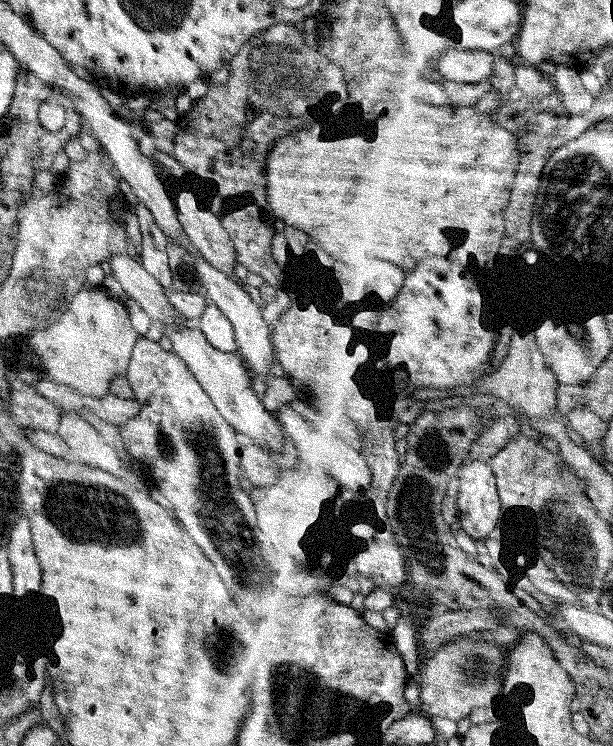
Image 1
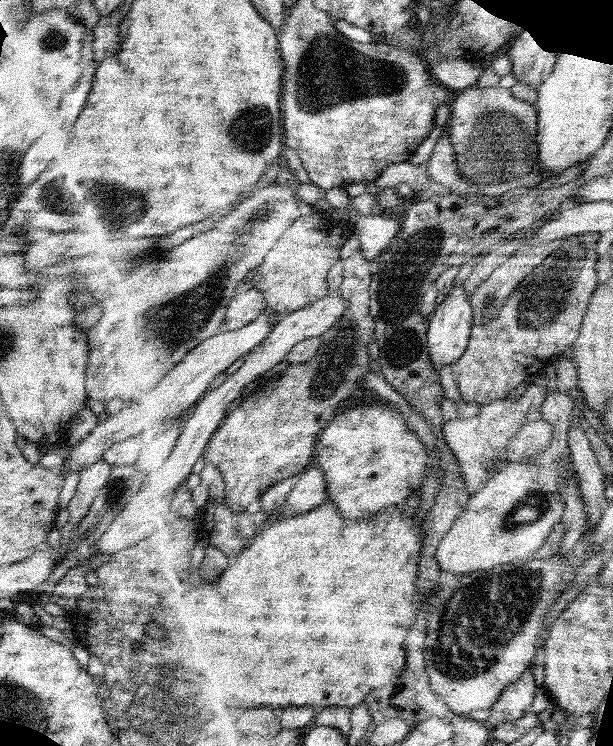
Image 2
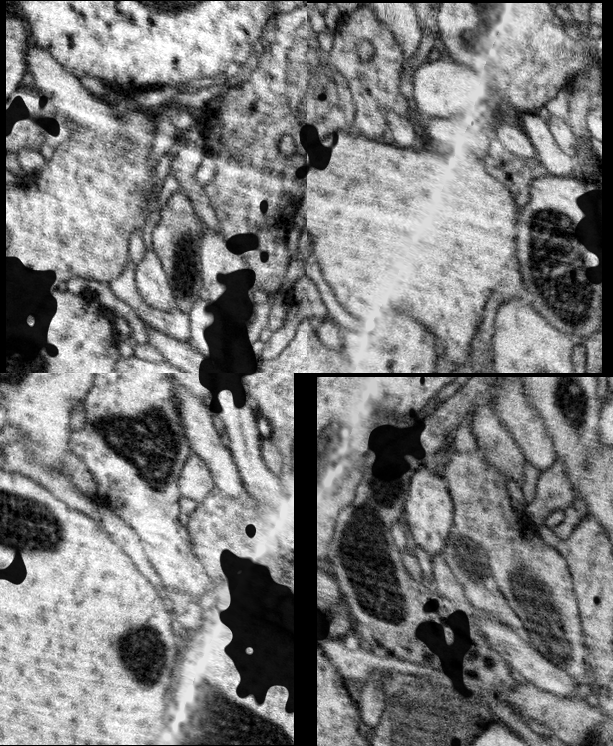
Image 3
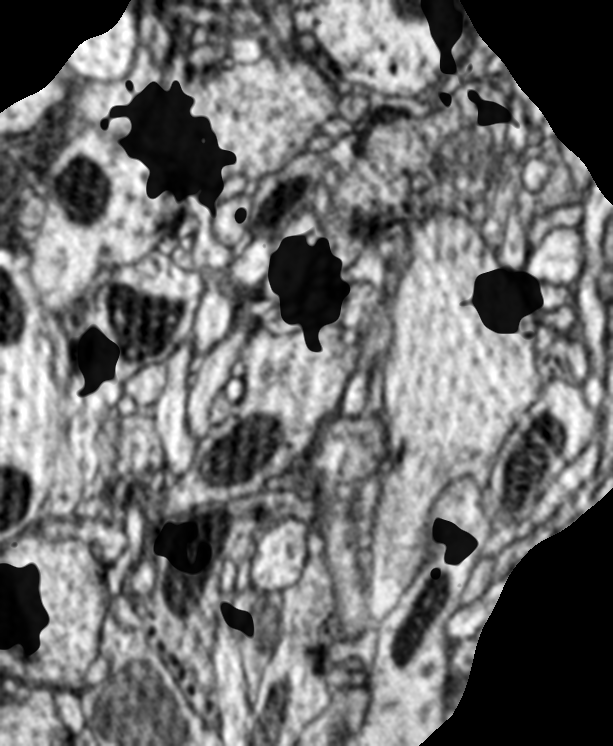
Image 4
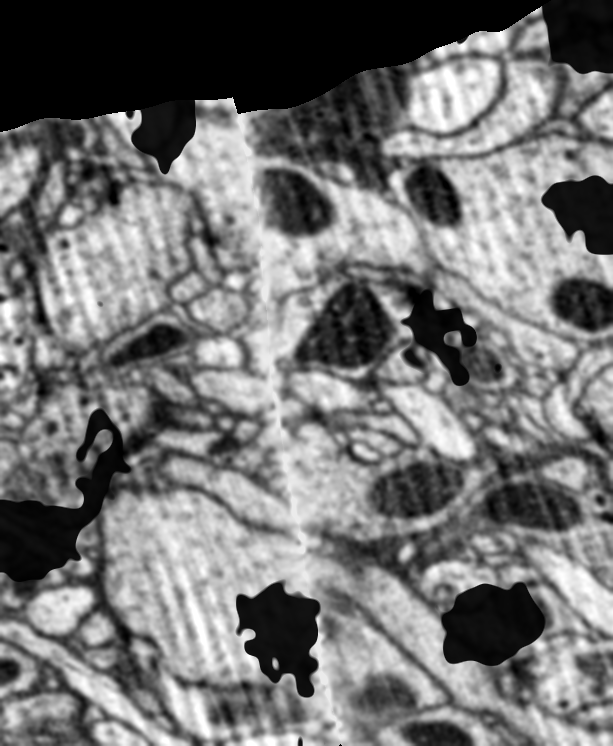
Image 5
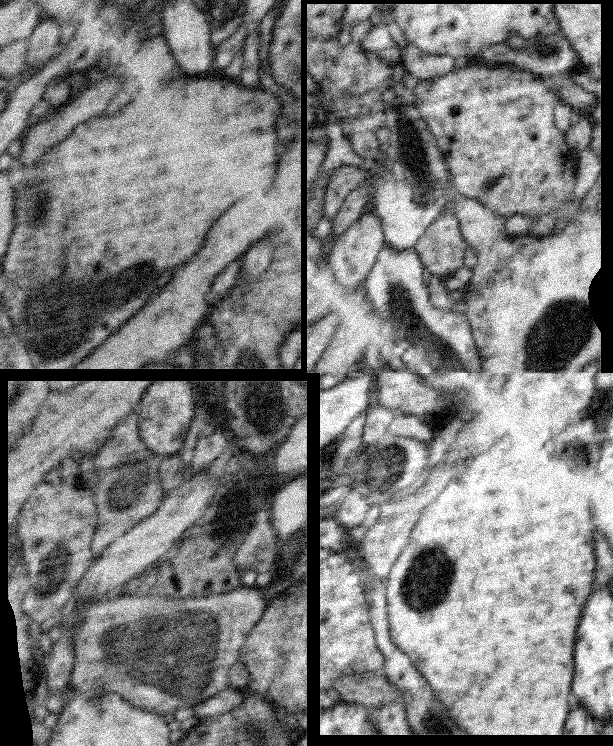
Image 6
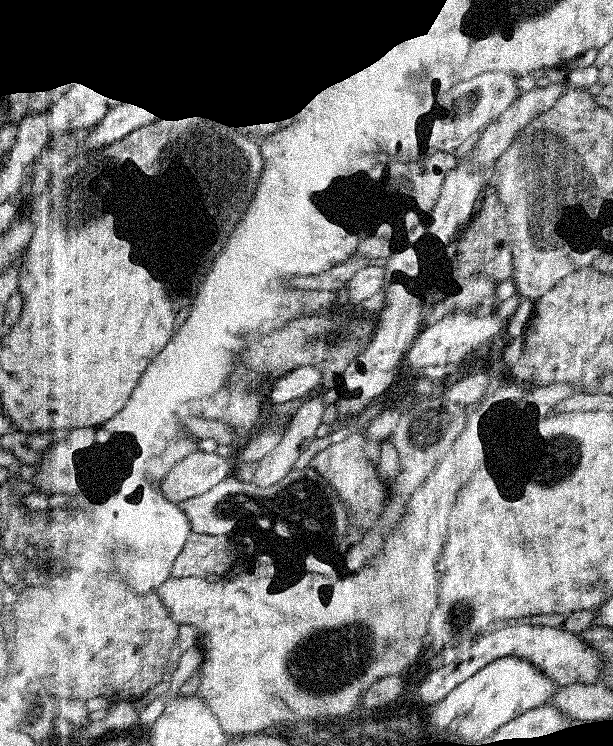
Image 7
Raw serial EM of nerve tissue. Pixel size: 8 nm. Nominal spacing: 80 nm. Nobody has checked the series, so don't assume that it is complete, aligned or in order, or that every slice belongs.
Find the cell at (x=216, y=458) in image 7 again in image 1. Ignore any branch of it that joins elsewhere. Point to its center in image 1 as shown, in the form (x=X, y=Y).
(x=201, y=226)

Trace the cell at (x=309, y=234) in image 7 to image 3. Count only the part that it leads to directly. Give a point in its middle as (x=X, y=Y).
(x=428, y=510)

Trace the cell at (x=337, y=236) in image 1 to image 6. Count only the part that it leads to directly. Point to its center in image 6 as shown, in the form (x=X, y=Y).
(x=128, y=195)

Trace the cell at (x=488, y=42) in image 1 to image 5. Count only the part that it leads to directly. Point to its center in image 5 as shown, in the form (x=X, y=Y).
(x=56, y=612)

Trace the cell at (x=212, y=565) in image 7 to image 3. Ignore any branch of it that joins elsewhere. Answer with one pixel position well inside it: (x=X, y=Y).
(x=152, y=283)

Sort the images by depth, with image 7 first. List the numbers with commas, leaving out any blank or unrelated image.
7, 6, 5, 4, 3, 2, 1

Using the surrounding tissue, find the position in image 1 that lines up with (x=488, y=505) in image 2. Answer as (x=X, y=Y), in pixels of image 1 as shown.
(x=548, y=330)

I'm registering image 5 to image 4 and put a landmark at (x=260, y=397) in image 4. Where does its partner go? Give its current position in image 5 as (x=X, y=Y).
(x=354, y=470)

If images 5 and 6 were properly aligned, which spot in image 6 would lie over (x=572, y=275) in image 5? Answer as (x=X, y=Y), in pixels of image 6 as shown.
(x=456, y=572)

